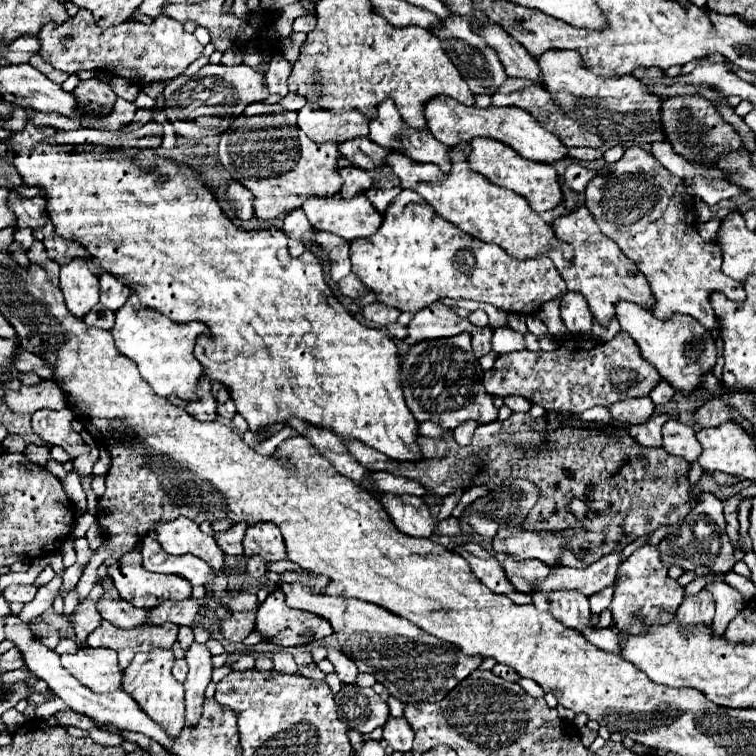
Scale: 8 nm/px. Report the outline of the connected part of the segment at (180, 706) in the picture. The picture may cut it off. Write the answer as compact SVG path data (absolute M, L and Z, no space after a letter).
M161 649L161 651L151 651L151 653L137 653L131 665L125 669L123 675L123 685L121 689L129 693L139 707L157 723L165 729L169 737L179 737L183 729L183 713L185 713L185 701L183 701L183 685L177 683L171 675L173 667L173 651L171 649Z

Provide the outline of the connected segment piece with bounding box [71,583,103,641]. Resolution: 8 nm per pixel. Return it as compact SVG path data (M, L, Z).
M97 583L91 589L91 593L71 613L71 623L73 623L73 629L75 629L77 641L85 641L89 637L89 633L93 633L101 625L101 615L95 611L97 599L101 595L103 595L103 587Z

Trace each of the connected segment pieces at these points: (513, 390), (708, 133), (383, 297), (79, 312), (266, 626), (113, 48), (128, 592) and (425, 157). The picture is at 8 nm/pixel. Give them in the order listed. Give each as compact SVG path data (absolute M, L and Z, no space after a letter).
M623 331L607 343L569 337L551 353L531 353L525 349L497 357L495 367L489 371L489 379L487 371L483 375L485 391L493 397L519 395L545 409L569 413L583 413L595 405L611 407L613 403L631 397L647 397L659 381L661 375L657 375L657 369L641 357L637 343Z
M699 95L669 97L661 109L667 141L681 157L697 159L697 155L705 155L705 159L717 159L717 155L723 155L725 151L737 151L737 147L743 147L741 137L729 123L723 121L717 107Z
M402 189L399 200L391 203L377 235L351 243L349 255L351 271L359 277L367 291L377 295L377 303L395 307L399 311L417 313L419 309L443 297L449 297L491 303L507 313L535 315L539 313L543 303L565 293L565 281L561 279L557 267L553 267L551 259L529 259L525 263L517 263L517 259L509 259L509 255L505 255L501 247L481 243L479 239L469 237L463 231L457 231L457 227L453 227L451 223L445 223L445 219L441 219L433 211L433 207L429 207L427 202L411 189Z
M79 257L61 267L61 291L69 313L79 319L99 303L99 279Z
M281 591L269 593L269 597L259 605L257 609L257 621L255 621L255 631L261 633L263 641L275 643L279 647L295 647L295 645L307 645L311 641L319 641L323 637L329 637L333 633L331 625L327 619L321 619L317 615L309 615L307 611L297 611L285 605L285 595Z
M79 11L75 19L65 21L61 27L47 23L39 35L39 55L59 71L77 73L79 69L87 71L109 71L115 77L125 77L137 85L147 85L153 81L169 81L181 75L203 51L203 45L195 35L187 33L179 21L173 21L165 15L153 19L151 25L137 21L125 21L117 27L97 27L89 11Z
M137 551L123 555L117 563L109 565L107 571L109 571L109 577L113 579L115 587L119 589L121 599L125 599L127 603L131 603L135 607L143 607L143 609L149 609L149 607L153 607L165 599L173 599L173 601L189 599L191 589L193 589L191 583L179 575L159 575L159 573L145 571L141 565L141 553L137 553Z
M385 99L385 103L381 103L381 107L377 107L377 119L373 119L373 123L369 123L369 139L381 147L387 149L395 149L403 155L407 155L413 161L419 163L435 163L441 167L441 171L445 171L445 175L451 171L451 157L449 157L449 147L439 143L437 139L433 139L433 135L429 131L409 131L409 127L405 127L405 123L401 123L399 111L393 103L393 99Z

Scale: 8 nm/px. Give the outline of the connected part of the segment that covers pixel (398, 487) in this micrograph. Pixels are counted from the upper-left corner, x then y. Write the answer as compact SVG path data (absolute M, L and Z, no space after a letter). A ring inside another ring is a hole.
M371 473L373 475L373 485L381 487L381 491L385 493L411 493L417 497L423 497L427 491L423 487L419 487L419 483L413 483L411 479L401 479L401 477L393 477L389 473Z

